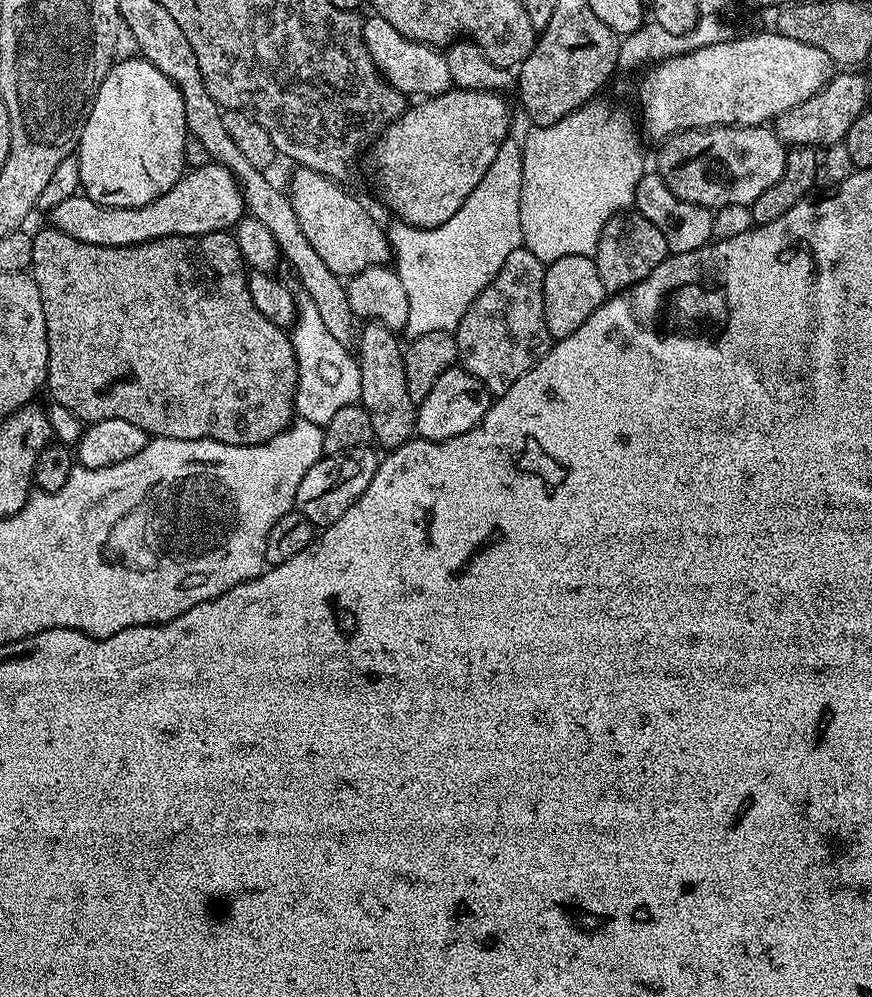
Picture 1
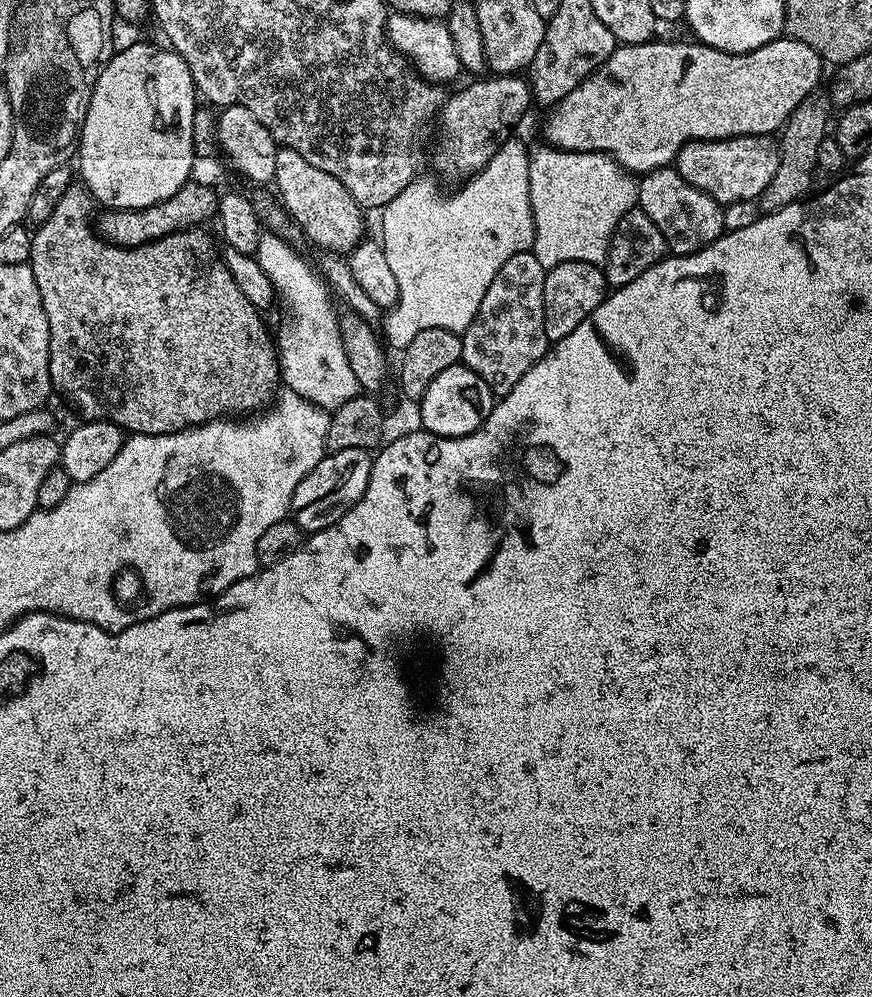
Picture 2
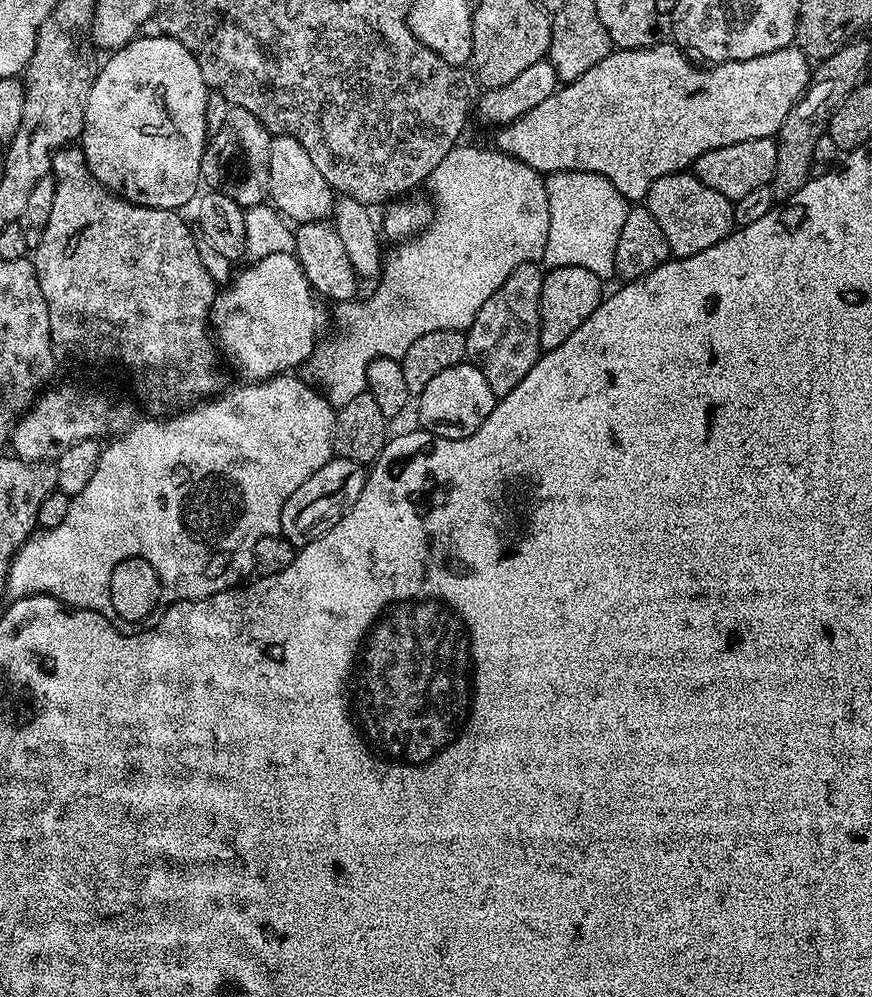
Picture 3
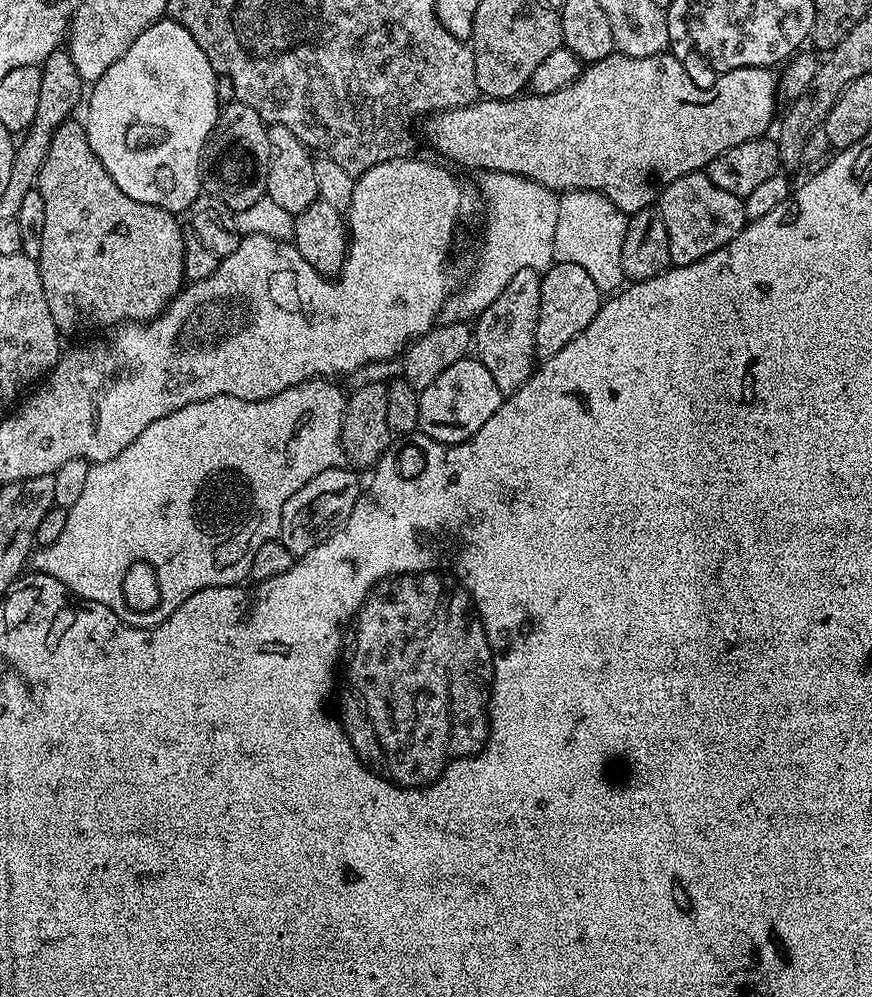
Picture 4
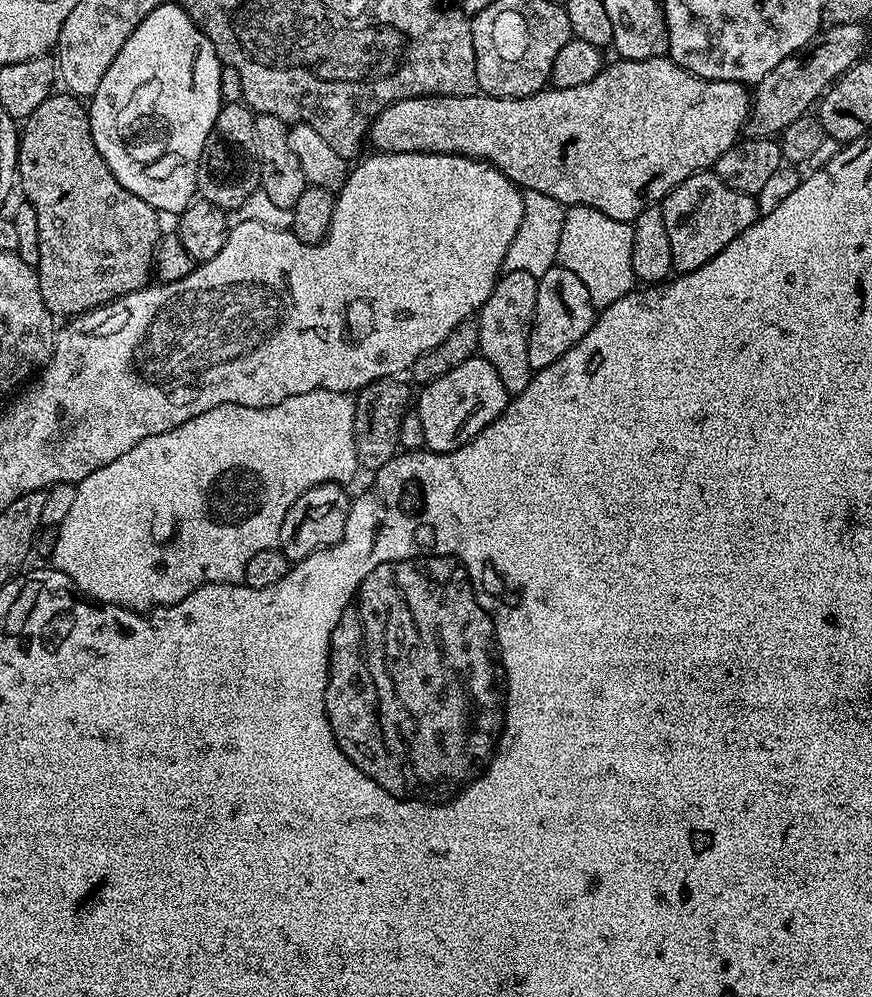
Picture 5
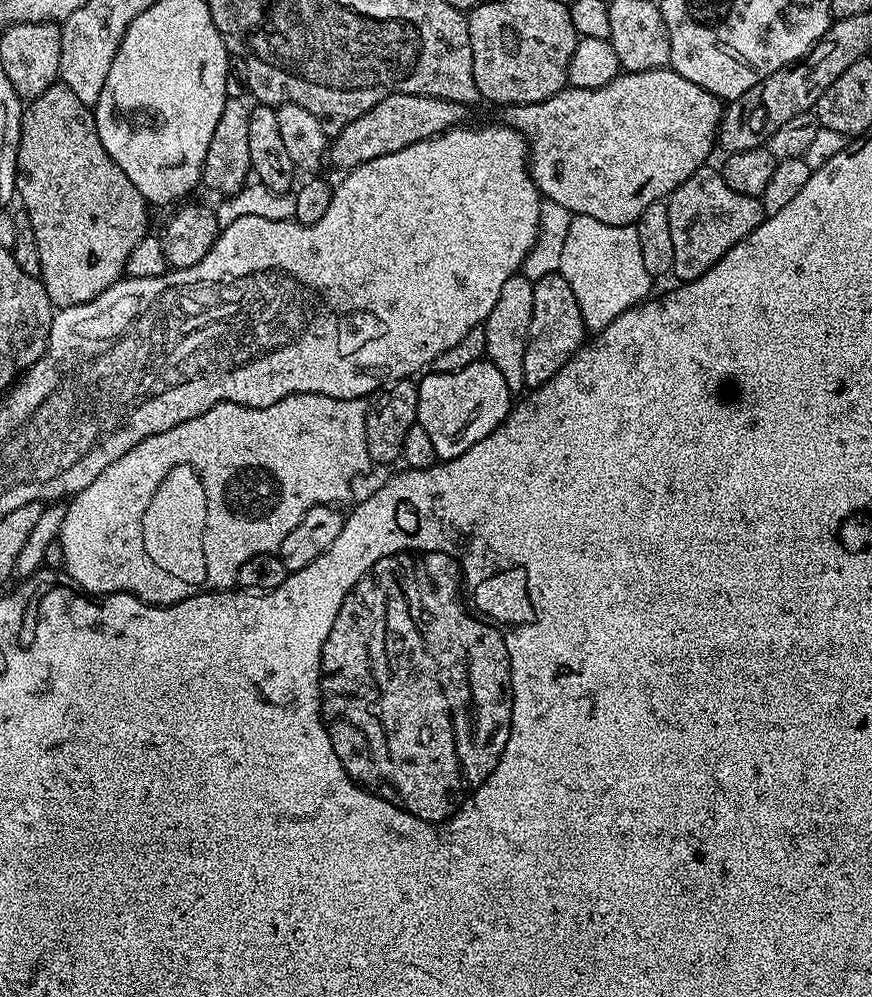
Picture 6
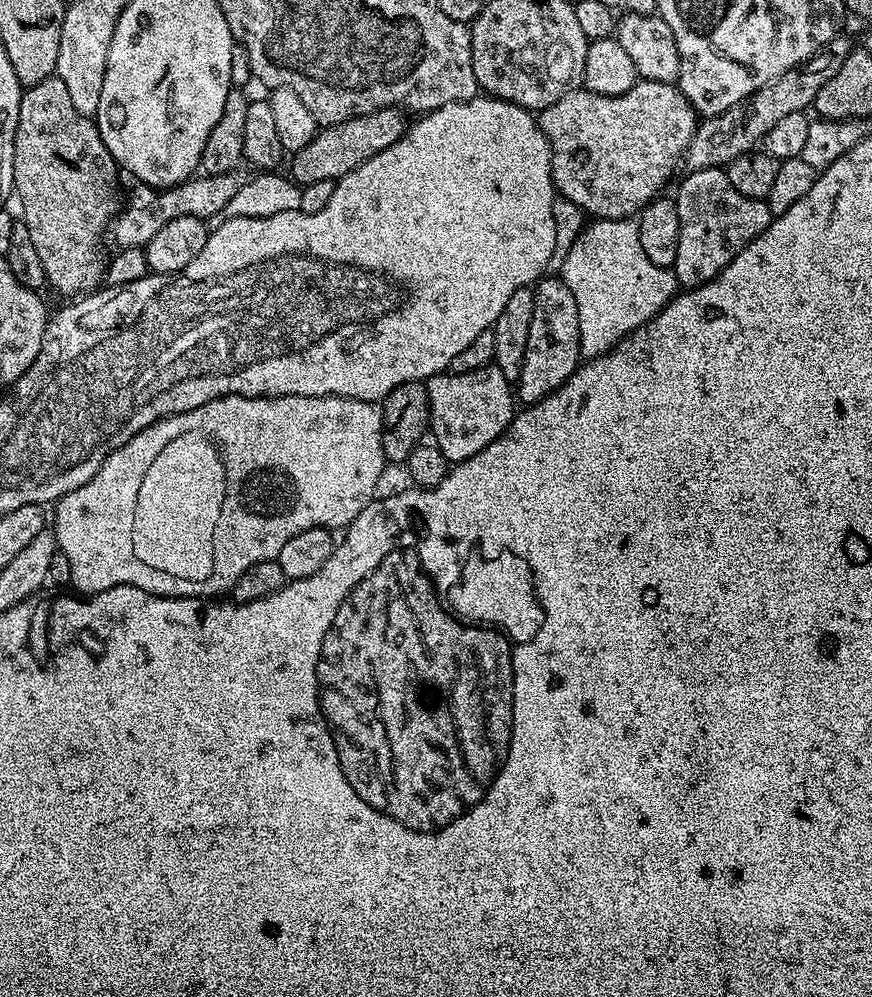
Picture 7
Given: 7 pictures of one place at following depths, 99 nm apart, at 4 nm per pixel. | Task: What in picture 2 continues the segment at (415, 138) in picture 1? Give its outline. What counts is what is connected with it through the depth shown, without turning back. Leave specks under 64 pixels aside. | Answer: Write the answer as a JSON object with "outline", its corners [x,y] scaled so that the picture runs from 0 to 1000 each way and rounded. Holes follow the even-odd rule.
{"outline":[[[564,74],[561,80],[546,78],[542,84],[528,88],[523,93],[510,99],[508,108],[505,109],[502,117],[502,128],[505,124],[505,164],[514,173],[524,173],[528,179],[536,179],[545,174],[552,173],[571,154],[571,150],[580,141],[588,139],[592,127],[596,119],[606,112],[606,107],[611,107],[610,86],[604,79],[596,74]]]}

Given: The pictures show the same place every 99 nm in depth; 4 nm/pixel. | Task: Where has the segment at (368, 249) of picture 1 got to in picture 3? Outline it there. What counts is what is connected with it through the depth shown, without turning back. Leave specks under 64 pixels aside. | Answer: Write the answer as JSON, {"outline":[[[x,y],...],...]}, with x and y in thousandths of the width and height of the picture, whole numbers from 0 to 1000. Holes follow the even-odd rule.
{"outline":[[[313,135],[310,142],[310,187],[307,195],[311,204],[331,222],[341,226],[351,223],[375,222],[381,216],[383,190],[365,172],[365,166],[356,162],[356,154],[346,150],[346,142],[335,136]]]}

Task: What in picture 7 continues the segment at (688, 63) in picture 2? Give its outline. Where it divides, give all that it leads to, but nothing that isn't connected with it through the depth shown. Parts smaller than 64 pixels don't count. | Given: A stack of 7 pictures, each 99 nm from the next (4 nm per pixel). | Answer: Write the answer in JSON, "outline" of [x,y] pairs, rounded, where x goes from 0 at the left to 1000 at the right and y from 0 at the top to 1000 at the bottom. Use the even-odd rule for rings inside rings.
{"outline":[[[734,78],[731,79],[727,86],[722,86],[722,90],[718,90],[718,94],[708,96],[692,96],[673,90],[662,90],[649,94],[644,98],[640,98],[640,102],[635,102],[630,108],[618,109],[617,119],[619,129],[624,131],[633,147],[633,182],[639,194],[648,197],[654,203],[658,203],[658,207],[663,207],[675,218],[685,221],[718,221],[728,218],[734,210],[740,209],[745,202],[753,200],[760,194],[757,192],[760,191],[761,184],[769,179],[771,172],[775,168],[778,170],[781,168],[784,152],[791,146],[791,138],[796,138],[798,133],[800,113],[792,102],[780,93],[775,84]],[[439,108],[429,110],[424,114],[415,114],[401,118],[391,124],[377,124],[368,127],[362,137],[354,142],[346,151],[334,157],[334,180],[347,187],[356,183],[369,183],[370,181],[391,181],[397,175],[401,175],[415,162],[429,158],[438,150],[452,146],[456,138],[461,138],[466,131],[464,113],[456,108]]]}

